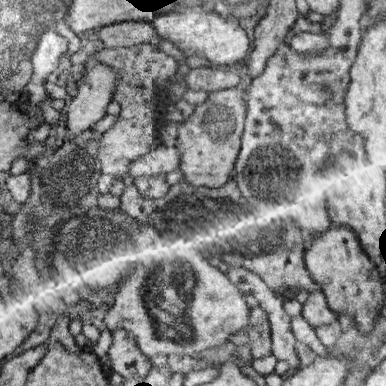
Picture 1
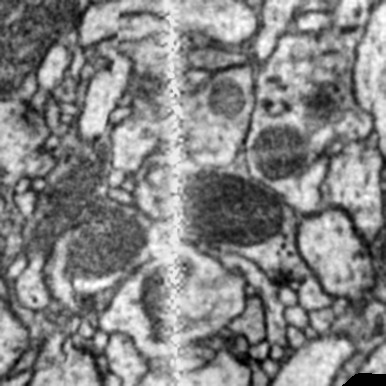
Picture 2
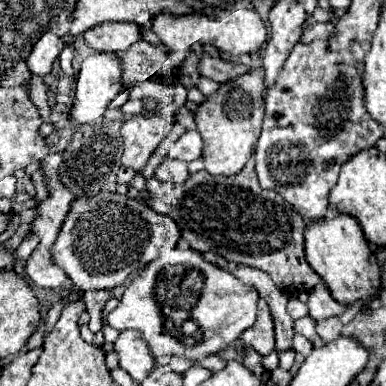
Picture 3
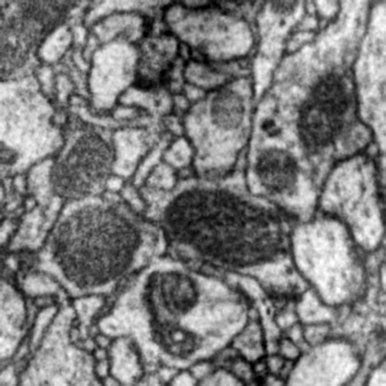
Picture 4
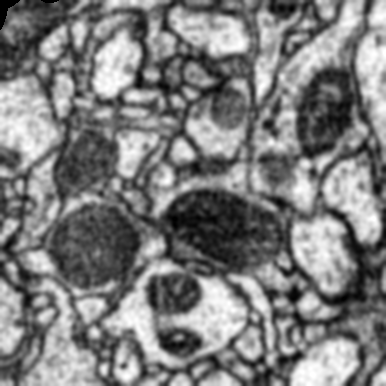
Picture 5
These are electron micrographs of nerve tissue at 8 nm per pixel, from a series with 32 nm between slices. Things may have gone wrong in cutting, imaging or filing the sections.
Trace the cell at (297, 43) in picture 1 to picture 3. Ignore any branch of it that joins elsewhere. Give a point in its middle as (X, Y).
(314, 31)

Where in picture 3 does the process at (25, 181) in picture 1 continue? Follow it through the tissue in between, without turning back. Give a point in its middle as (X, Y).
(38, 182)

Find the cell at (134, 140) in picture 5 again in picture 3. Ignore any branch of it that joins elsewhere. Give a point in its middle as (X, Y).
(142, 136)

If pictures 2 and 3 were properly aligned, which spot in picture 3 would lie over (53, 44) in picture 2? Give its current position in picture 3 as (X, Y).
(44, 34)

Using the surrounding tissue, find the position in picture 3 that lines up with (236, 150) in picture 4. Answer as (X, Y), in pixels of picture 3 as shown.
(247, 143)

